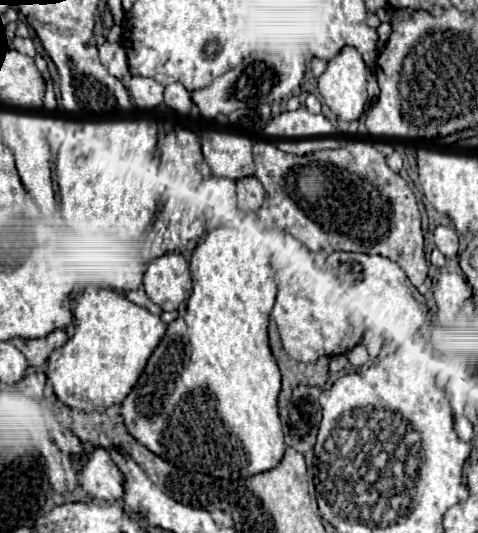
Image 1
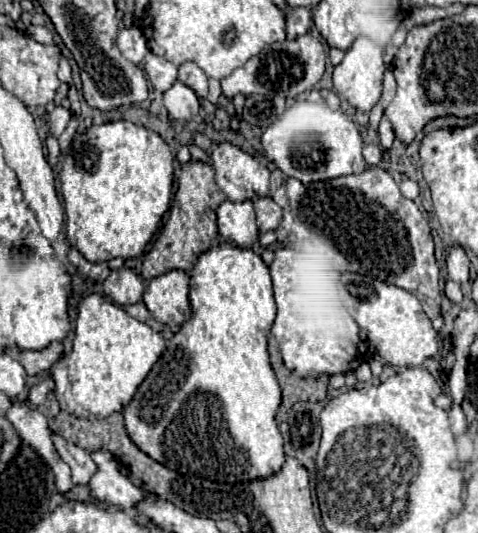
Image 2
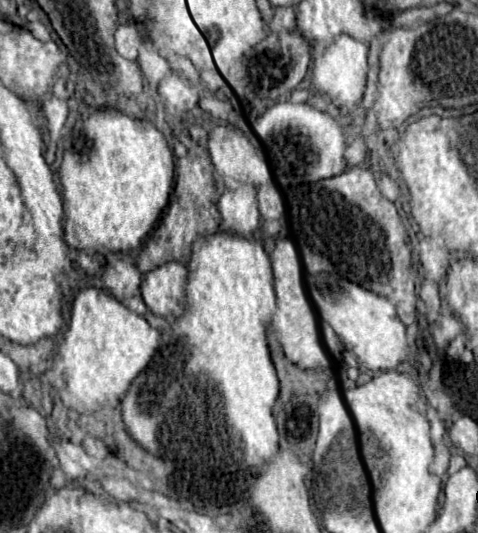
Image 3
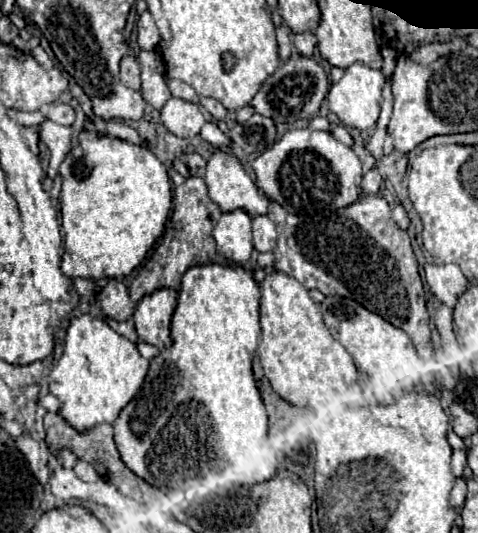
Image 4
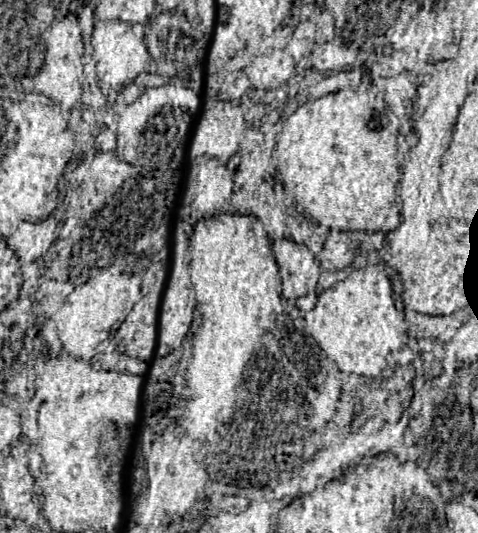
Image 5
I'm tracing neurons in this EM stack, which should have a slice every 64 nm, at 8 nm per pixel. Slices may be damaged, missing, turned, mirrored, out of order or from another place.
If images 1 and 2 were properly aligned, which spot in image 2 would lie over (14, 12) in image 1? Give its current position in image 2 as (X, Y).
(31, 3)

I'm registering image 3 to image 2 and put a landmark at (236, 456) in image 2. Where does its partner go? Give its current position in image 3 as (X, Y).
(232, 452)

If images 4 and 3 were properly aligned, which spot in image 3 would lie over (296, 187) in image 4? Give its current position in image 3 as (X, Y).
(279, 160)

